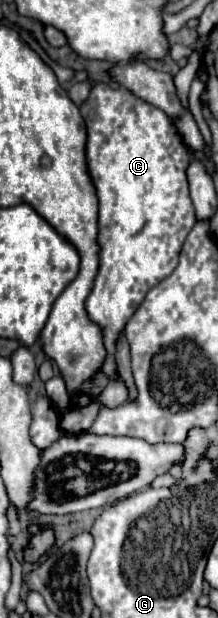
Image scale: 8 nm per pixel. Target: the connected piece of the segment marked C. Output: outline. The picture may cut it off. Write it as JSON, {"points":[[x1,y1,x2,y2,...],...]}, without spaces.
{"points":[[95,84,89,98,81,104,79,110,87,126,87,170,95,186,95,196,99,200,99,272,95,276,93,290,85,300,85,310,89,320,95,322,103,334,107,350,103,372,109,380,119,380,115,364,115,344,123,334,127,320,135,314,147,292,175,270,175,266,179,264,181,246,197,222,187,182,191,152,183,144,183,138,179,138,175,124,163,110,141,100,123,86,113,88,109,84]]}

